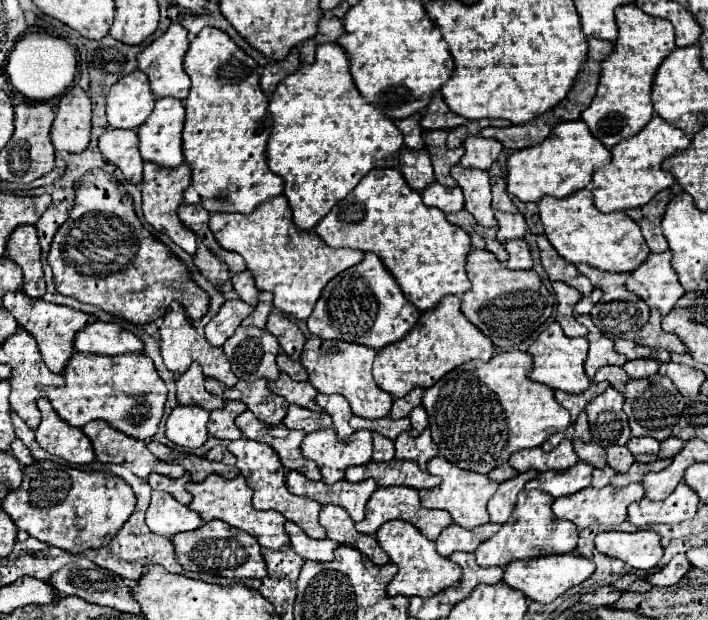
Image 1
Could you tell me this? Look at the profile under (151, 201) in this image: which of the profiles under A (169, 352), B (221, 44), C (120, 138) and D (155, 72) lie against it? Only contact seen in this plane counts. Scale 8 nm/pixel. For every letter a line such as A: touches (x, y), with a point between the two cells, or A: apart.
A: apart
B: touches (189, 181)
C: touches (142, 173)
D: apart

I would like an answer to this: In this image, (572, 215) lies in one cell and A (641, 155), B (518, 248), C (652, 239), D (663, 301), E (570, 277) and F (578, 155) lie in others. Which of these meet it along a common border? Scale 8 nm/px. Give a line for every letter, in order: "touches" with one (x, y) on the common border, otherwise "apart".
A: touches (600, 210)
B: apart
C: touches (640, 229)
D: touches (639, 263)
E: touches (556, 250)
F: touches (561, 197)

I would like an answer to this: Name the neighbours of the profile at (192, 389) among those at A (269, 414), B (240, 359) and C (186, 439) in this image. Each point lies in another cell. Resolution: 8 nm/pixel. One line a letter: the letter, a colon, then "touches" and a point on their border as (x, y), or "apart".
A: touches (211, 393)
B: apart
C: touches (195, 406)

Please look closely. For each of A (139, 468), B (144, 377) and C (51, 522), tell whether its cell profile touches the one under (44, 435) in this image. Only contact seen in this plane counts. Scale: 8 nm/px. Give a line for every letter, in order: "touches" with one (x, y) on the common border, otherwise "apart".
A: touches (90, 442)
B: touches (58, 414)
C: touches (72, 464)

